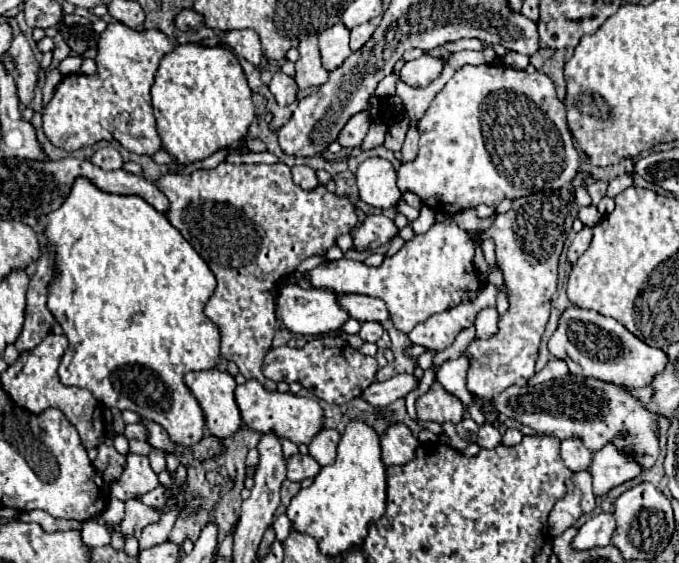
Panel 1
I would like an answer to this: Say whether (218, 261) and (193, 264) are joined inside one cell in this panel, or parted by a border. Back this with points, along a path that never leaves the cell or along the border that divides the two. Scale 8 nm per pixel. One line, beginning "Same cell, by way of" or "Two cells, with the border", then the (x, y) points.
Two cells, with the border (176, 229), (179, 230), (183, 238), (193, 246), (197, 254), (209, 265), (213, 276), (216, 278), (217, 285), (215, 291), (206, 303)

